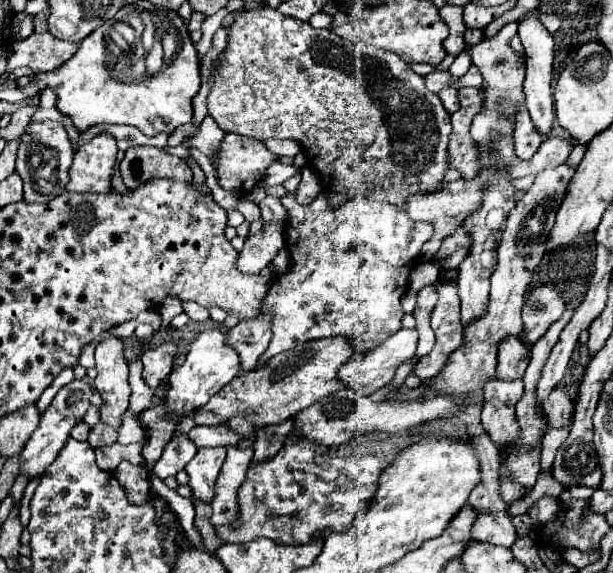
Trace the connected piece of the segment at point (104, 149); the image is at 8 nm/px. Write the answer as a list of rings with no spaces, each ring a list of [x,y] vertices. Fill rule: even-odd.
[[[102,133],[90,143],[82,145],[74,155],[66,191],[110,193],[116,167],[116,153],[116,139],[108,133]]]

